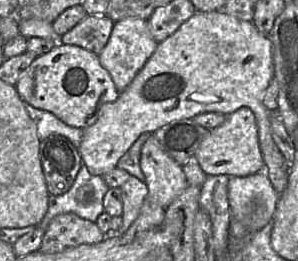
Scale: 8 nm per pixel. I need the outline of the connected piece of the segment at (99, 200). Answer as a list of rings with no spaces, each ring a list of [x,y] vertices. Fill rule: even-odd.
[[[82,163],[73,185],[66,193],[49,195],[48,210],[39,226],[45,232],[55,216],[65,213],[73,213],[82,219],[96,222],[100,214],[105,212],[103,199],[108,190],[103,176],[90,174]]]

